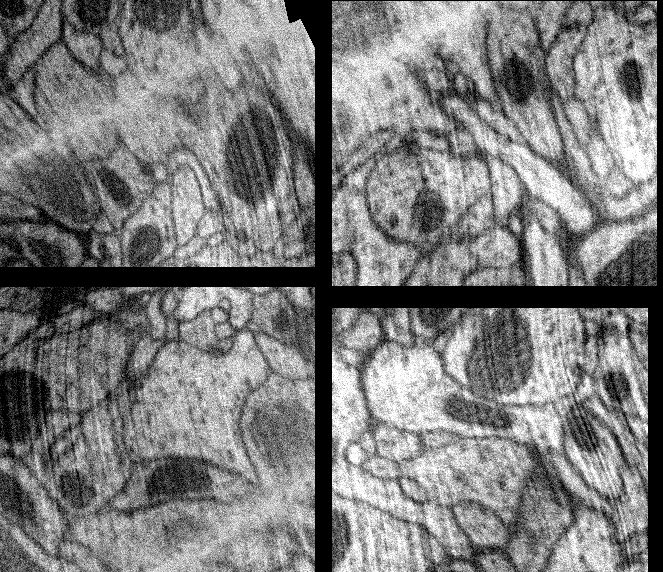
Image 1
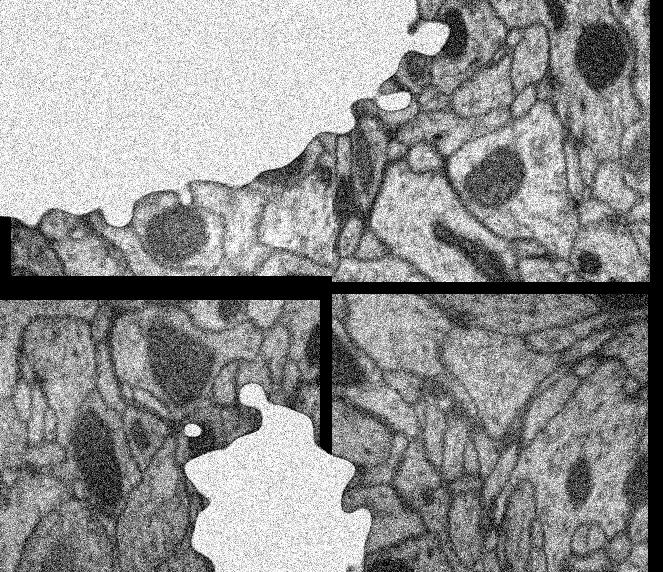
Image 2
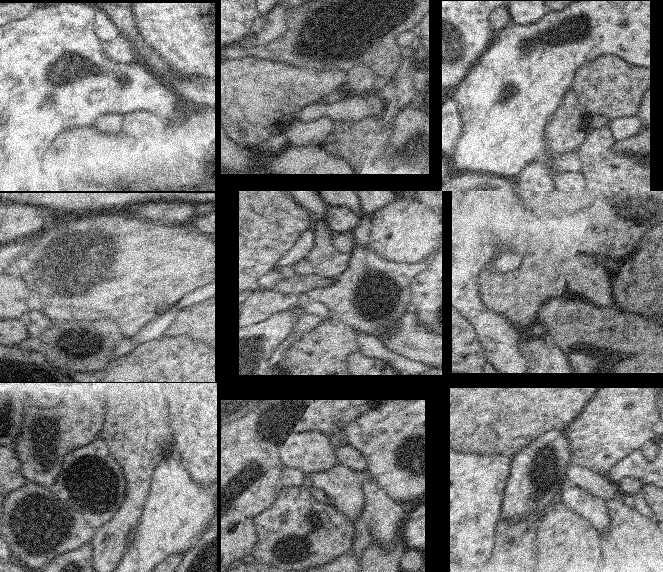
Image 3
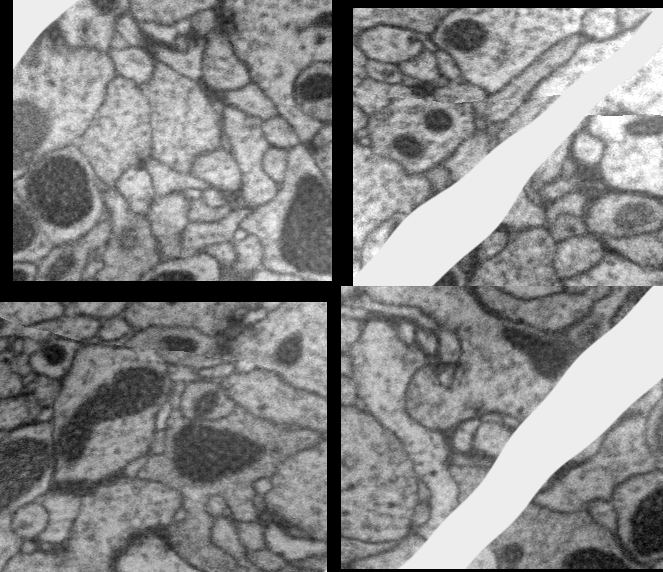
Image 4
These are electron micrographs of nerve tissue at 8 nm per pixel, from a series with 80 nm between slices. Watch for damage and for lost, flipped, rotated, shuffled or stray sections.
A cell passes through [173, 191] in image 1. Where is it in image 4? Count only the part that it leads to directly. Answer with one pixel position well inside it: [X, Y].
[391, 45]

